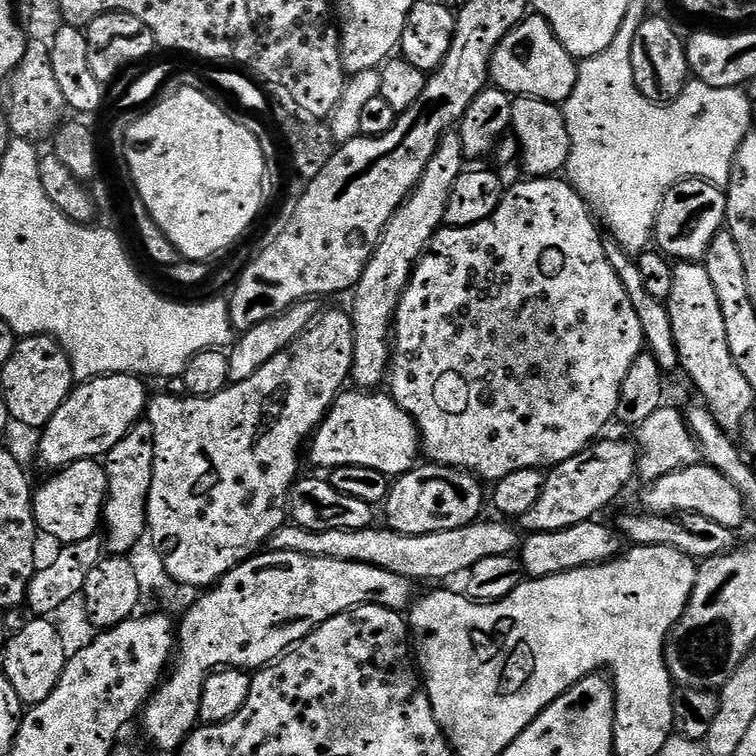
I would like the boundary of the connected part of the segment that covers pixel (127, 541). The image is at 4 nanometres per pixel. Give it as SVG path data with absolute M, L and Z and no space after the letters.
M147 422L134 425L126 434L126 438L122 438L122 442L118 442L118 446L114 446L114 450L108 452L103 465L104 473L108 476L108 501L104 503L104 519L102 521L106 532L108 528L106 548L112 554L128 554L143 536L145 539L148 526L148 495L154 474L154 430L152 425Z

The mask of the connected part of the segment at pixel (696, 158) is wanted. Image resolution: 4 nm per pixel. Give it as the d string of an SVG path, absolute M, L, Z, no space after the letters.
M621 34L602 50L602 54L592 56L588 60L581 60L578 64L578 82L574 86L574 94L562 105L562 111L566 118L566 130L570 130L570 158L566 169L566 179L577 192L583 196L589 208L605 225L612 227L611 239L617 240L628 252L639 254L649 247L654 240L654 229L660 203L664 201L664 195L671 190L680 180L705 180L717 186L727 185L732 176L732 163L736 157L738 146L742 146L742 138L753 127L752 124L753 101L749 100L747 91L744 88L715 88L706 86L706 82L691 79L683 88L682 94L673 100L671 104L655 104L640 93L634 82L634 70L632 69L632 37L628 34Z

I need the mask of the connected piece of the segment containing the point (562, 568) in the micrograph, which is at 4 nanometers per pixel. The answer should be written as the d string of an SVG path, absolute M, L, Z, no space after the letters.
M599 519L578 522L578 526L570 526L566 530L554 530L553 532L534 532L527 535L518 549L518 559L524 566L524 571L531 579L541 580L554 574L562 574L570 570L588 568L591 564L605 564L607 560L615 560L621 555L622 537L615 527L607 528L600 524Z

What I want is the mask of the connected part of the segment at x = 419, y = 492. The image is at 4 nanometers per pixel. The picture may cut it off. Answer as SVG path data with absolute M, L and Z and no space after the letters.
M431 462L421 463L412 468L404 476L395 477L394 483L388 489L387 527L393 528L398 534L438 534L442 530L458 530L467 524L474 524L481 519L484 504L480 499L485 499L486 488L479 476L462 468L451 468L445 464Z

